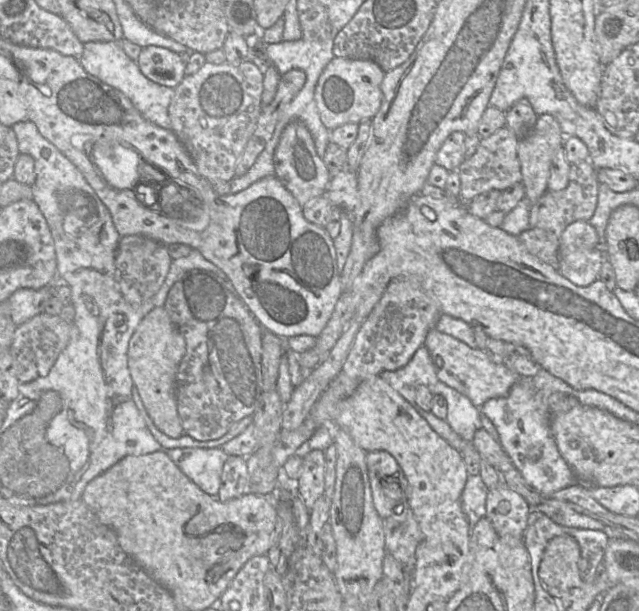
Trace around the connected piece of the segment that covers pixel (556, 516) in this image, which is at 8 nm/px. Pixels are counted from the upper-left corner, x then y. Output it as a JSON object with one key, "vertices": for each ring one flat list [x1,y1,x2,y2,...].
{"vertices":[[553,496,545,497,539,505,533,506,532,509,545,514,561,526,606,532,607,527,602,522,577,513,570,508,567,502]]}

